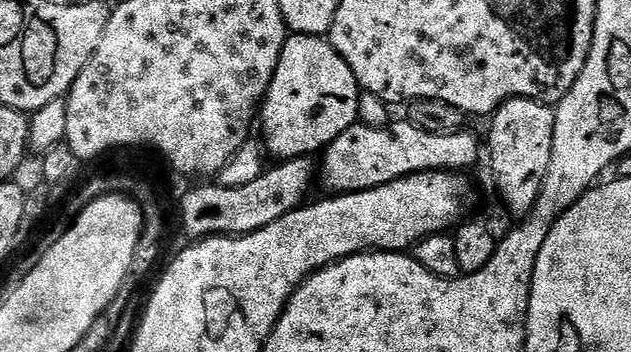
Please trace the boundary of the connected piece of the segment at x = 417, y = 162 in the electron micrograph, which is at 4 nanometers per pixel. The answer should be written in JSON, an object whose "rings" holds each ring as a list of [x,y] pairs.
{"rings":[[[359,121],[325,148],[325,160],[319,163],[319,183],[329,190],[326,192],[350,195],[424,171],[465,173],[468,167],[476,165],[480,155],[482,158],[482,140],[480,143],[469,129],[444,135],[416,127],[412,121],[393,123],[390,127],[368,127],[365,121]]]}

